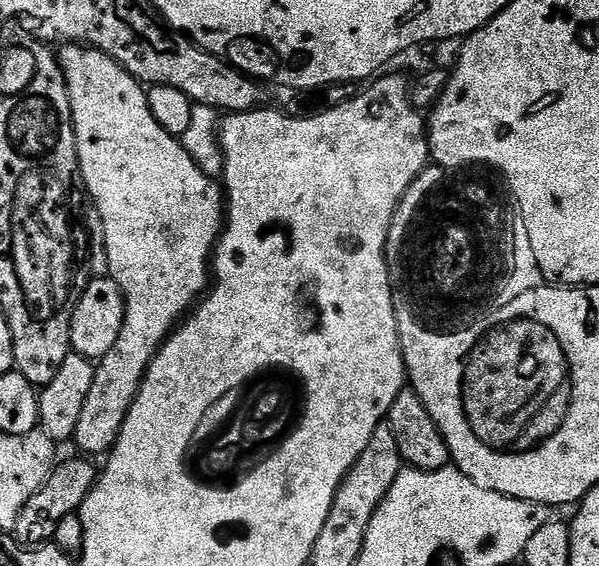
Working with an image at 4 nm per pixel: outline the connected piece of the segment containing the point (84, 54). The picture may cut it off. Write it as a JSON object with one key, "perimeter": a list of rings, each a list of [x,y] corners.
{"perimeter":[[[65,44],[60,48],[62,50],[59,50],[59,61],[65,77],[65,87],[71,100],[71,116],[75,128],[77,155],[81,165],[81,180],[84,189],[86,191],[89,189],[89,194],[93,197],[92,205],[99,212],[99,216],[103,216],[103,232],[105,233],[107,264],[109,265],[108,277],[113,279],[113,282],[121,289],[125,297],[123,332],[119,332],[119,340],[115,340],[115,348],[111,348],[111,352],[107,352],[107,356],[103,356],[96,363],[95,380],[91,383],[91,392],[87,396],[87,401],[83,403],[83,412],[79,416],[79,428],[75,428],[72,436],[72,441],[77,442],[78,448],[82,450],[78,451],[82,455],[102,454],[102,456],[105,456],[112,451],[113,446],[119,440],[123,420],[127,420],[127,412],[131,408],[131,404],[141,387],[141,381],[145,378],[147,368],[160,350],[162,342],[173,333],[178,323],[194,309],[195,303],[206,293],[207,287],[210,285],[211,255],[217,245],[217,239],[221,236],[227,203],[223,197],[222,187],[214,179],[208,178],[203,172],[203,168],[199,168],[199,164],[195,164],[195,160],[191,160],[191,156],[181,145],[180,137],[164,130],[159,125],[159,120],[155,120],[155,116],[151,116],[149,96],[142,83],[129,75],[115,60],[111,60],[111,56],[107,56],[103,52],[86,48],[80,44]]]}

